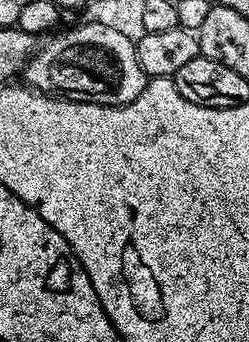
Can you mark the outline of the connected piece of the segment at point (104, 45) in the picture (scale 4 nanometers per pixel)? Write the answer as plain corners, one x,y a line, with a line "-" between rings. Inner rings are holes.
88,22
59,34
49,37
45,41
49,42
45,46
43,43
24,67
22,78
31,89
103,106
125,106
130,100
138,100
149,77
138,64
136,43
131,37
128,39
118,27
104,22

